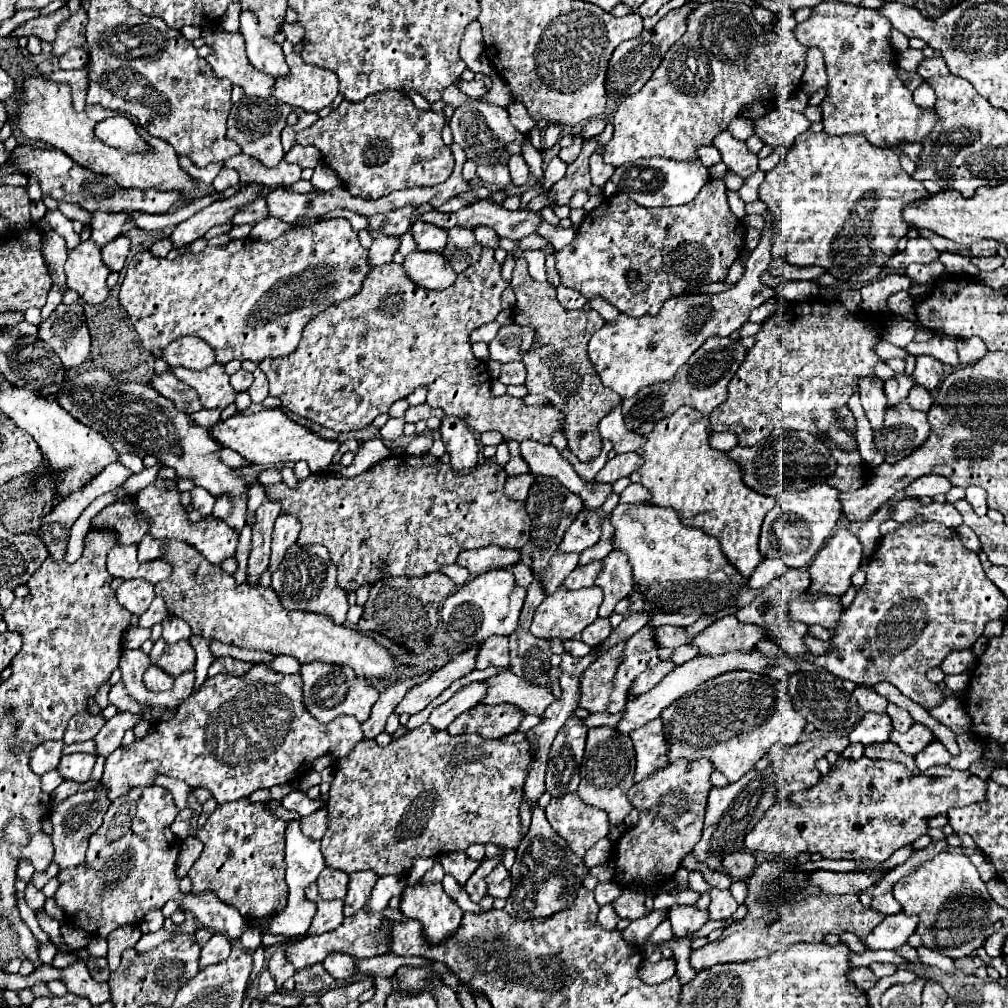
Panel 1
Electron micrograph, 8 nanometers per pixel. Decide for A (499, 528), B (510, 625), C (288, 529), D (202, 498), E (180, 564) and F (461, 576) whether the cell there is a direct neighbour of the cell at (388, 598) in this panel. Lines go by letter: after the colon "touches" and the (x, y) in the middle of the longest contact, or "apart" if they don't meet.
A: touches (405, 575)
B: touches (444, 601)
C: apart
D: apart
E: touches (360, 630)
F: touches (449, 577)

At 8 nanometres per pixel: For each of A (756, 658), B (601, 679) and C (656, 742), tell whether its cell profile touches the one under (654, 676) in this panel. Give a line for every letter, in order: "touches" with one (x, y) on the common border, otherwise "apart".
A: touches (658, 683)
B: apart
C: apart

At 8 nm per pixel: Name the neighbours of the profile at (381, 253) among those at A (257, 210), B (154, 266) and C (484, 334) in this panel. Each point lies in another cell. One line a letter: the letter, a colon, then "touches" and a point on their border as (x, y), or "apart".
A: apart
B: touches (368, 259)
C: apart

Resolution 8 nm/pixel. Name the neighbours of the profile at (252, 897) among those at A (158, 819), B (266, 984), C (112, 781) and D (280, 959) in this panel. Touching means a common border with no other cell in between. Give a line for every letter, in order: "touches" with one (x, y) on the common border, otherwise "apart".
A: touches (222, 902)
B: apart
C: touches (233, 800)
D: apart

